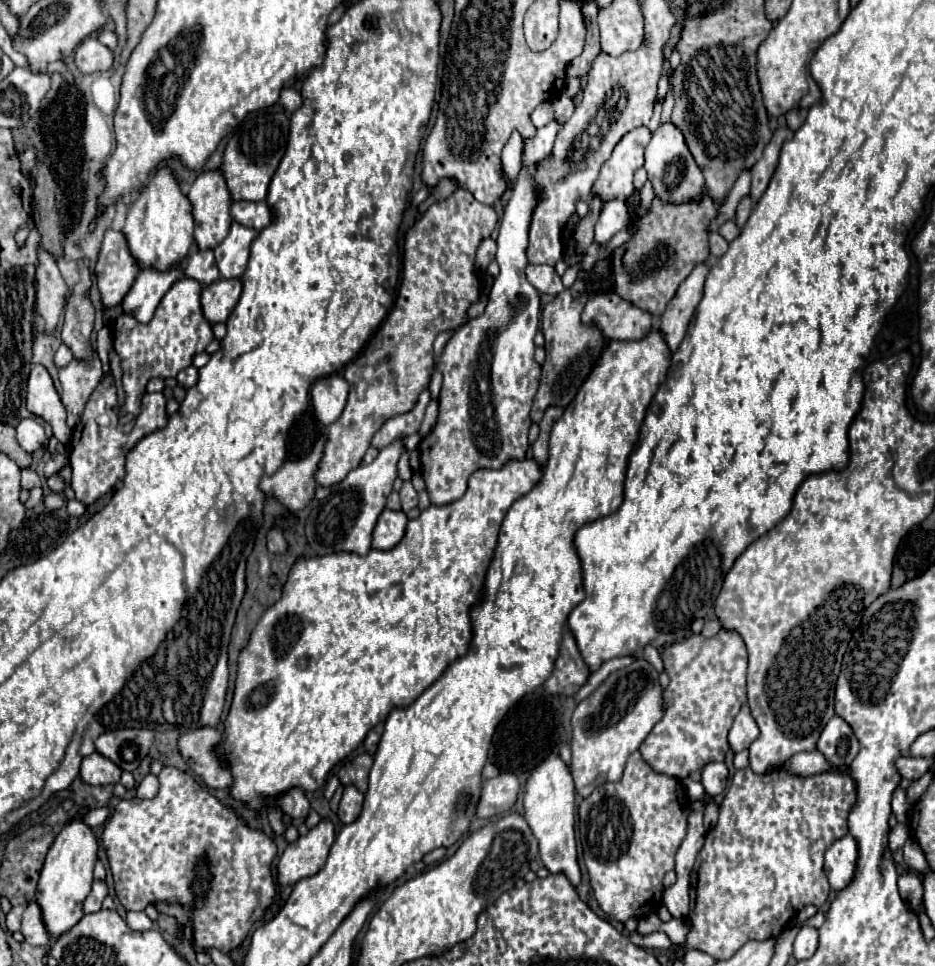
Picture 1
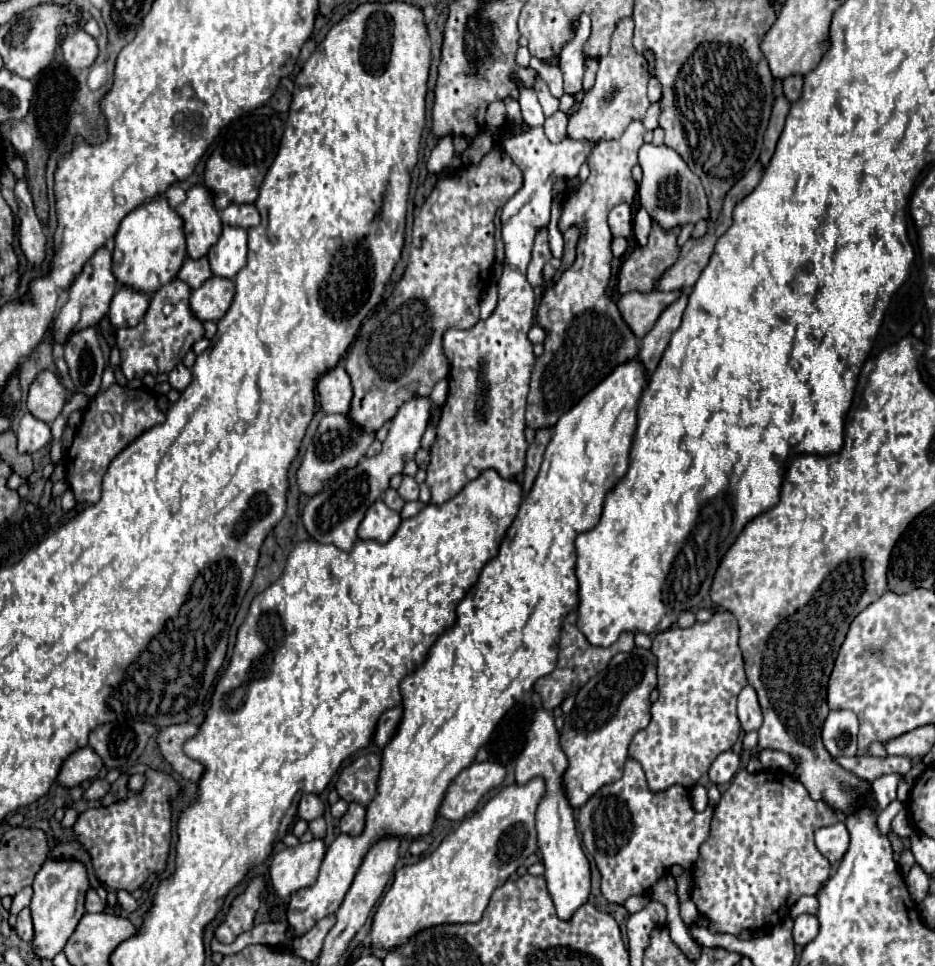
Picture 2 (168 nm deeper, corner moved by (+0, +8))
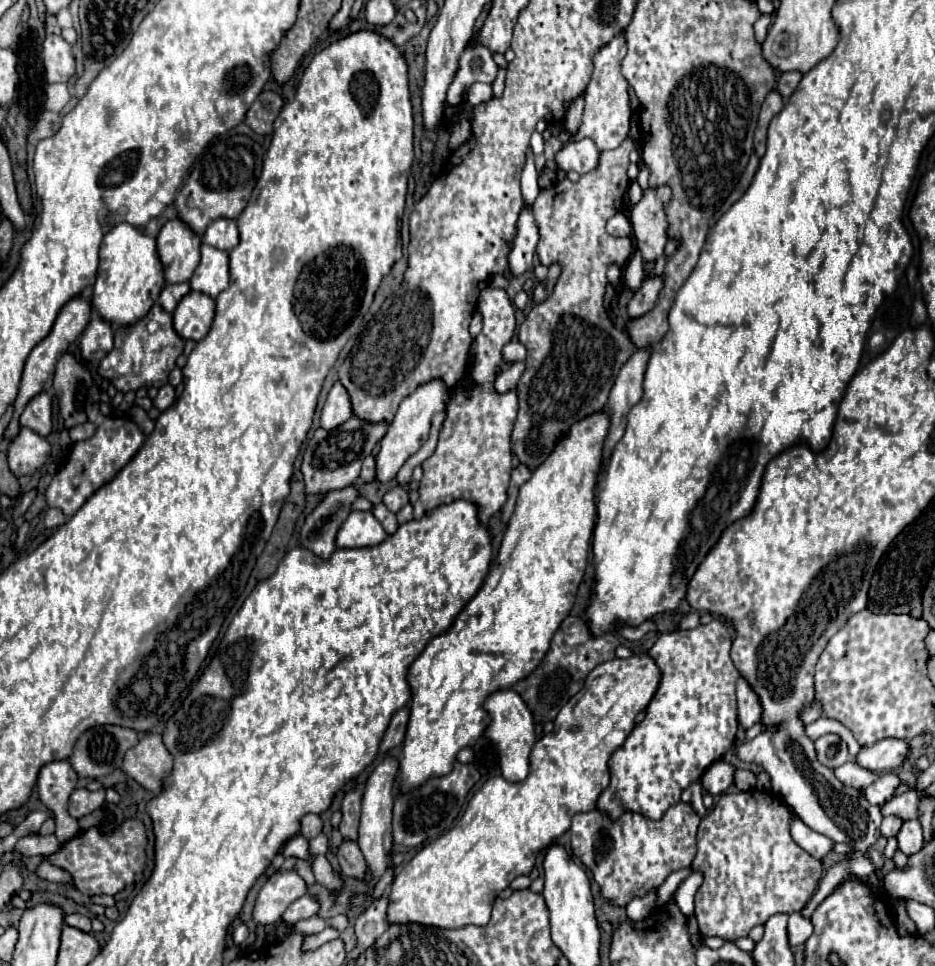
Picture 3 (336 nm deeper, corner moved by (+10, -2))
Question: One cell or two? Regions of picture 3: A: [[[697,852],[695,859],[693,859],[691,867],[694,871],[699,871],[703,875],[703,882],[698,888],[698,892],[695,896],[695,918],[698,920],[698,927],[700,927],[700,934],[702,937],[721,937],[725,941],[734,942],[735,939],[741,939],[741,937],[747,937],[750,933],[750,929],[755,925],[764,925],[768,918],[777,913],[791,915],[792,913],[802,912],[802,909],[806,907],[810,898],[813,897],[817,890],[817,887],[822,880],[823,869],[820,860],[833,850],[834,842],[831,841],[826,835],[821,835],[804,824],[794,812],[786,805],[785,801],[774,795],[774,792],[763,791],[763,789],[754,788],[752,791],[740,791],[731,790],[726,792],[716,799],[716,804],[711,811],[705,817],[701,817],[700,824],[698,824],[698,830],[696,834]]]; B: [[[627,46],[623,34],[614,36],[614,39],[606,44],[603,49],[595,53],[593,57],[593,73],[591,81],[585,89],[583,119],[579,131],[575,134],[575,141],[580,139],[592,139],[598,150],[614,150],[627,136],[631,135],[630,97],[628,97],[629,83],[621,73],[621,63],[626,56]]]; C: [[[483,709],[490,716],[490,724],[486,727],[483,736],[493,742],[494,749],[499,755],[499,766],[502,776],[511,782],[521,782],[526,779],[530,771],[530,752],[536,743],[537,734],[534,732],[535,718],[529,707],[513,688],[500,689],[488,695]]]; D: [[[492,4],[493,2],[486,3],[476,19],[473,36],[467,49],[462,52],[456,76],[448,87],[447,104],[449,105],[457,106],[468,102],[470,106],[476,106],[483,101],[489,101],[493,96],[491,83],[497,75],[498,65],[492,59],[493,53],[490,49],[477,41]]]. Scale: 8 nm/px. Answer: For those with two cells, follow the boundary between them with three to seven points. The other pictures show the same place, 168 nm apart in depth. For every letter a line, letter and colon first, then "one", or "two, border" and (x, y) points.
A: two, border (790, 808), (789, 832), (791, 838), (819, 860)
B: one
C: one
D: two, border (490, 84), (488, 82), (476, 81), (467, 90), (464, 96), (465, 101)

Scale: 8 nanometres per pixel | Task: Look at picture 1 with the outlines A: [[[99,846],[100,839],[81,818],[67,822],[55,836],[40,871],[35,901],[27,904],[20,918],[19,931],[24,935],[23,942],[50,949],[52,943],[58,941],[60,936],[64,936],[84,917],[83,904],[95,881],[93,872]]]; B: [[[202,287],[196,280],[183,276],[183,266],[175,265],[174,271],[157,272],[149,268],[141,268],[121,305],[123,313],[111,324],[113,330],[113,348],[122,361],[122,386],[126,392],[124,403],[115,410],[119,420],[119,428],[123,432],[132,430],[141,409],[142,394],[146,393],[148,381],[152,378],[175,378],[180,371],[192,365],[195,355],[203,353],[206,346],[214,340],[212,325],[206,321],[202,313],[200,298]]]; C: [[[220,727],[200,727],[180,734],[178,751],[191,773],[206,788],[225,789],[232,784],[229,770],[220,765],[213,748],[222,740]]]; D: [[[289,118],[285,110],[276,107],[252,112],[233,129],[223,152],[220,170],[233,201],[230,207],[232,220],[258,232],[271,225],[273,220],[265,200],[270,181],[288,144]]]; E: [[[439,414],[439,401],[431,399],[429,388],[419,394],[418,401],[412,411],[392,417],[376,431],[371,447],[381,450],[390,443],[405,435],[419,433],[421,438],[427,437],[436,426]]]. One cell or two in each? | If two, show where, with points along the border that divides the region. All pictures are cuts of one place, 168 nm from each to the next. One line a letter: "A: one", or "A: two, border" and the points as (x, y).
A: two, border (35, 901), (39, 908), (43, 927), (52, 942)
B: two, border (182, 276), (161, 297), (151, 318), (146, 323), (141, 323), (131, 314), (123, 313)
C: one
D: two, border (233, 201), (241, 199), (264, 201)
E: two, border (431, 399), (424, 409), (418, 429), (419, 432)

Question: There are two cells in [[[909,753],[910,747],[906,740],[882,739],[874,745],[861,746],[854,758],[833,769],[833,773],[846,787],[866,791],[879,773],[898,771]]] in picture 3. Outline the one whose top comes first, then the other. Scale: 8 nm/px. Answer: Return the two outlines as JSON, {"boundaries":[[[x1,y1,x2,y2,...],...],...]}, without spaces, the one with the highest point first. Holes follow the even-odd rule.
{"boundaries":[[[887,738,874,745,861,746,859,753,852,759,859,767,879,774,898,771,909,753,910,747,906,740]],[[853,759,833,769,834,776,840,783,846,787,853,787,853,789,867,790,871,783,874,783,878,778,877,773,868,771,868,769,859,767]]]}

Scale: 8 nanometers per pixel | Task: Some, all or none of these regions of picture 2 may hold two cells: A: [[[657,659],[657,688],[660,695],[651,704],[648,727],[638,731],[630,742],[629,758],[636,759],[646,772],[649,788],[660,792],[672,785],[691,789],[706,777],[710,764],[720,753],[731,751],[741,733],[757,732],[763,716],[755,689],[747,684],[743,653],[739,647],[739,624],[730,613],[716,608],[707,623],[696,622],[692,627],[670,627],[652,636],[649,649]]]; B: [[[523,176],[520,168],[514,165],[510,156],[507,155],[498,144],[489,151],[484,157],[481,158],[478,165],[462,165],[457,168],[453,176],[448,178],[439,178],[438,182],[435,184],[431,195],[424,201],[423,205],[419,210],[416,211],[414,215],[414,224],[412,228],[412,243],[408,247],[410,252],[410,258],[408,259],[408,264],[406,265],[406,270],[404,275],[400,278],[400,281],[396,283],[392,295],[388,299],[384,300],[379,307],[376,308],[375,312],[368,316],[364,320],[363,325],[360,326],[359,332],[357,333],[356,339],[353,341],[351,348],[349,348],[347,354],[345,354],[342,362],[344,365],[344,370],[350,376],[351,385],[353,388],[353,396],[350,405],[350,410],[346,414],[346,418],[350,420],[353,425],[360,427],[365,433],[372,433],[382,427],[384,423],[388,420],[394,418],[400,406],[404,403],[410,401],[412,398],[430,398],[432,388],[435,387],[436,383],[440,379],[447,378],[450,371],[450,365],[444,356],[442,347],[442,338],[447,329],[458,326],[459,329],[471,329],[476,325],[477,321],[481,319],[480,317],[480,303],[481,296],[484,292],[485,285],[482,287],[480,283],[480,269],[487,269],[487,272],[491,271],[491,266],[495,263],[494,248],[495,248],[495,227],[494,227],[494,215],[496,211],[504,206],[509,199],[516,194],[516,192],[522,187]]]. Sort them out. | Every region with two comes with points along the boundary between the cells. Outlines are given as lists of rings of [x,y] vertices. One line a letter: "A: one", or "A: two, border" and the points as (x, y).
A: two, border (747, 684), (736, 696), (736, 716), (743, 732)
B: one

